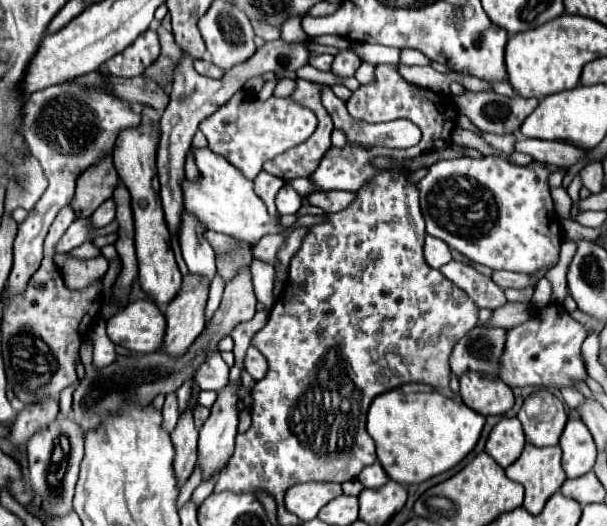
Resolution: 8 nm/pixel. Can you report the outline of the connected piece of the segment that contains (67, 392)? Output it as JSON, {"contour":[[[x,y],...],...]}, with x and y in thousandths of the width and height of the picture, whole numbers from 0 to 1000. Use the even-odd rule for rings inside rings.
{"contour":[[[114,736],[104,741],[104,745],[99,749],[97,755],[97,774],[99,774],[99,785],[105,791],[110,791],[114,785],[114,776],[119,770],[120,760],[120,745],[124,741],[124,736]]]}

